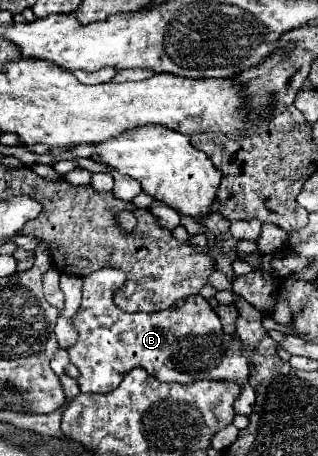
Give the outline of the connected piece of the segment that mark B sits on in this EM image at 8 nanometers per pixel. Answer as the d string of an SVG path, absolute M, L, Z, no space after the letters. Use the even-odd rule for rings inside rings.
M102 267L90 275L84 277L84 289L82 289L82 303L78 313L70 319L78 339L68 349L70 361L78 367L78 385L82 393L110 393L114 391L124 375L132 371L134 367L146 369L150 375L154 375L158 381L174 381L174 383L194 383L202 379L210 381L230 381L240 385L240 395L234 401L234 411L242 415L250 415L254 407L254 389L248 383L250 373L250 357L244 355L246 345L236 339L234 335L226 335L222 329L222 323L216 315L216 311L210 307L210 303L202 295L194 295L184 301L184 305L176 309L166 309L158 313L126 313L116 307L114 293L116 283L126 283L126 273L116 267Z

